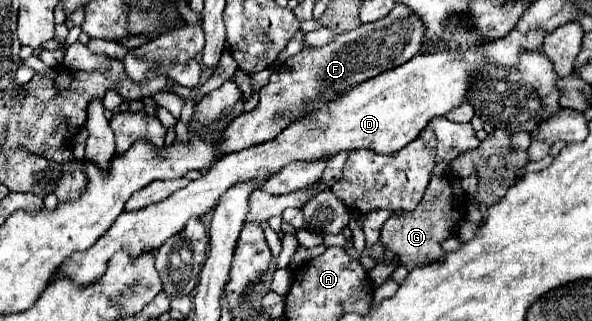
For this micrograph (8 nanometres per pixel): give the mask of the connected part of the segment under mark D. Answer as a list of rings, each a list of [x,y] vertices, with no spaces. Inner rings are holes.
[[[513,29],[507,37],[497,39],[495,43],[485,47],[433,55],[419,53],[403,67],[395,67],[395,71],[385,71],[375,79],[367,79],[367,83],[353,87],[349,93],[343,93],[323,109],[307,115],[303,121],[295,121],[275,139],[253,145],[239,153],[219,157],[201,179],[189,181],[187,187],[175,191],[175,195],[171,195],[169,199],[163,199],[139,211],[121,213],[113,227],[103,237],[99,237],[93,247],[69,255],[57,269],[57,277],[69,277],[71,281],[75,281],[75,285],[87,287],[89,283],[101,279],[113,253],[125,251],[129,257],[139,257],[143,253],[157,251],[169,237],[183,231],[183,225],[187,225],[191,217],[201,219],[203,215],[213,211],[227,189],[245,181],[267,181],[293,161],[321,161],[331,159],[341,151],[355,149],[371,149],[381,155],[391,155],[411,143],[423,131],[429,119],[445,115],[465,99],[469,83],[467,79],[481,63],[493,63],[507,69],[515,67],[523,51],[541,51],[543,37],[545,31],[531,31],[521,35]]]

